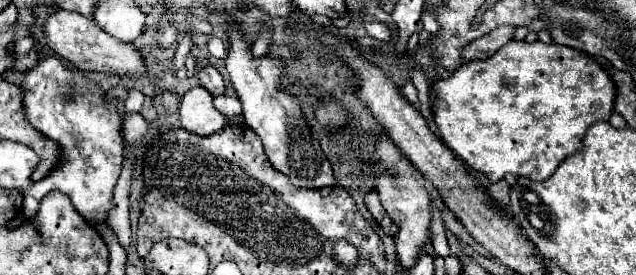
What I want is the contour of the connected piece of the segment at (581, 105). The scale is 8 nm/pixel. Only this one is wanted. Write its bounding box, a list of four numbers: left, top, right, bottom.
[431,42,617,182]

